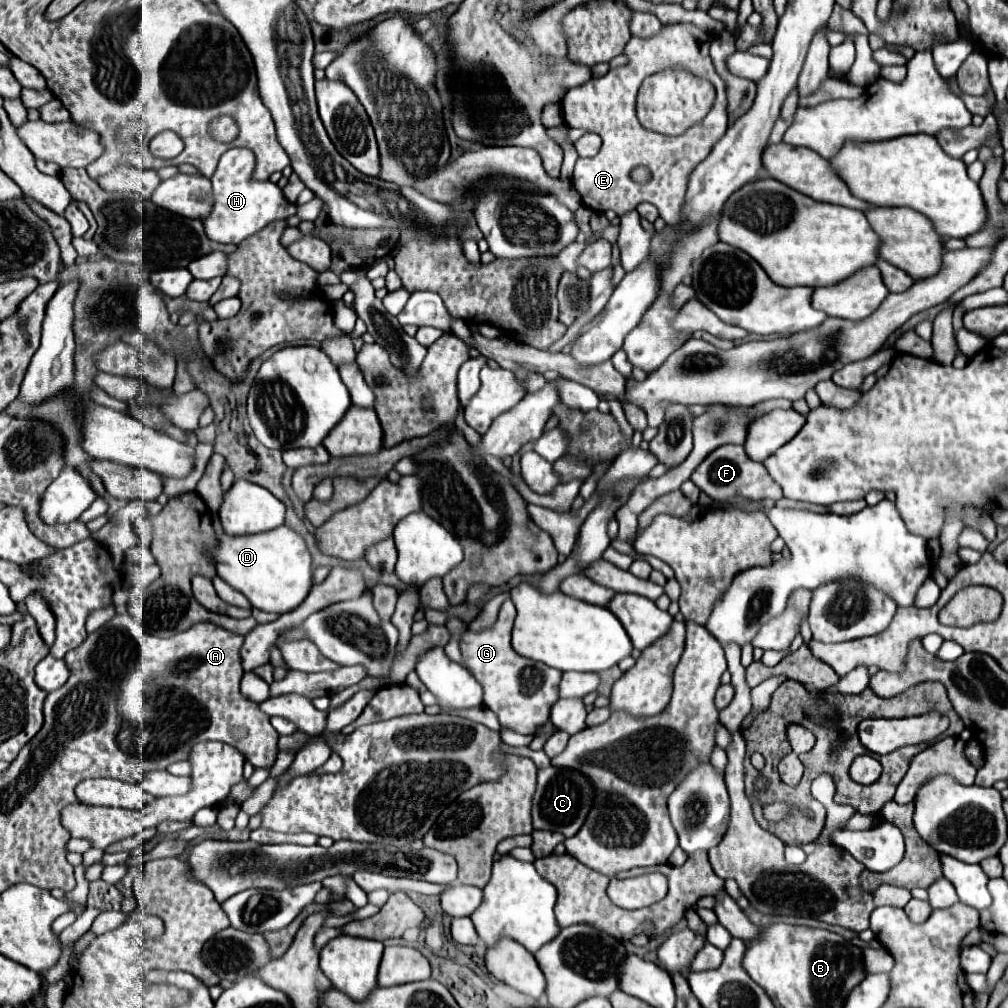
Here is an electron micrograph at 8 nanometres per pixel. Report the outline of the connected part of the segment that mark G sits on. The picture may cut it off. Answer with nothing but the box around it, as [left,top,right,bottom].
[459,600,561,734]

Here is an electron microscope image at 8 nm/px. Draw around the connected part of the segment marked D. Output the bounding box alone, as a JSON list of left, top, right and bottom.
[211,526,313,614]

